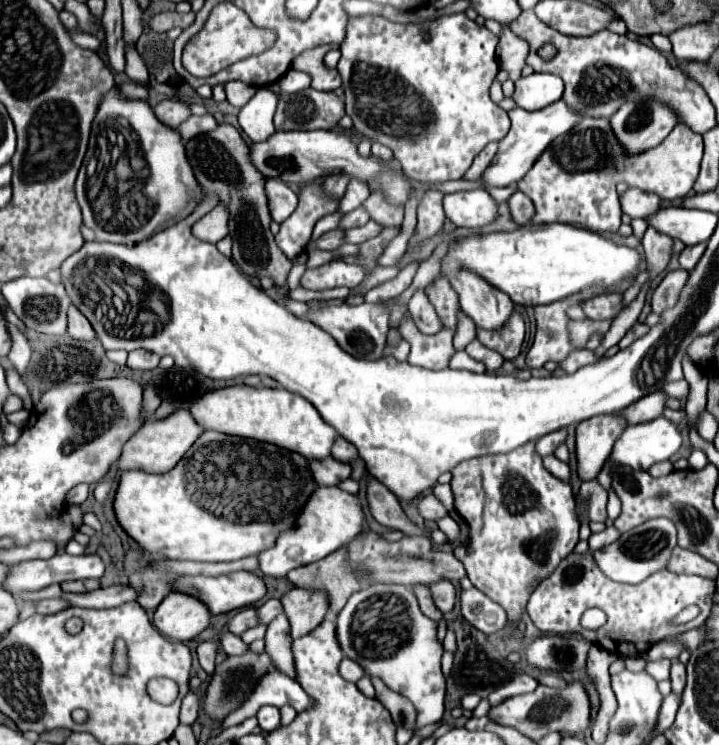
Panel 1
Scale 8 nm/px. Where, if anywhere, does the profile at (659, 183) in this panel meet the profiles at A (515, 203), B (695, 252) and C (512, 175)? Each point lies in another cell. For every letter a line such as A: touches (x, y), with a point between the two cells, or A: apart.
A: touches (530, 199)
B: apart
C: touches (546, 147)

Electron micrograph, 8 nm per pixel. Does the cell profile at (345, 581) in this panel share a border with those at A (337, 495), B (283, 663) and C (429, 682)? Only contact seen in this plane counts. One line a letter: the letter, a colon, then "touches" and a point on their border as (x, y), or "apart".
A: touches (315, 561)
B: apart
C: touches (348, 599)

